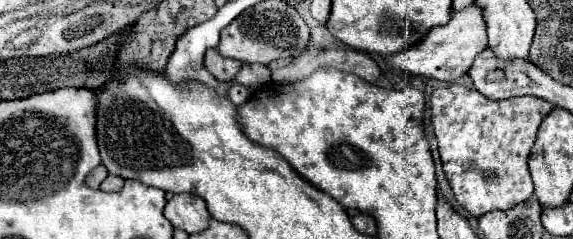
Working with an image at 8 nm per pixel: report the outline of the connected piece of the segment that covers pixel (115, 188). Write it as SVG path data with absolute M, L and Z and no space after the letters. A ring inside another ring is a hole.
M109 174L109 176L103 180L101 190L103 190L103 192L119 192L119 190L123 188L123 184L125 184L125 180L123 180L121 176L113 176L113 174Z

